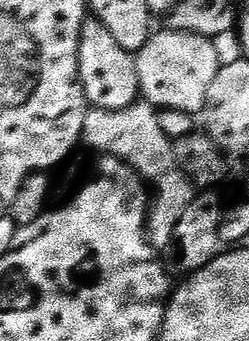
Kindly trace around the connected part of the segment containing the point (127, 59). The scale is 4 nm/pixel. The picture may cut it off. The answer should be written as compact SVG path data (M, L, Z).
M94 17L84 20L82 37L78 43L78 73L89 104L98 109L126 109L141 98L136 56L122 49L117 39Z

